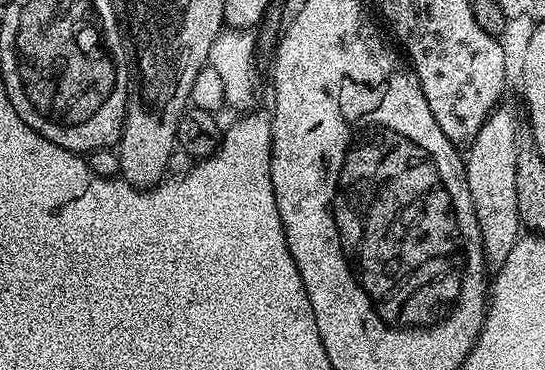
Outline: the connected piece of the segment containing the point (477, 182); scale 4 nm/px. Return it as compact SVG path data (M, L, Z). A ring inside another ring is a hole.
M500 104L491 111L485 124L481 124L481 132L465 150L469 196L473 200L473 212L477 212L477 224L481 228L483 255L487 257L487 265L491 268L498 268L505 264L509 252L513 252L513 244L517 244L521 236L519 213L517 212L517 152L519 151L520 133L521 127L515 119L514 112L506 104Z

